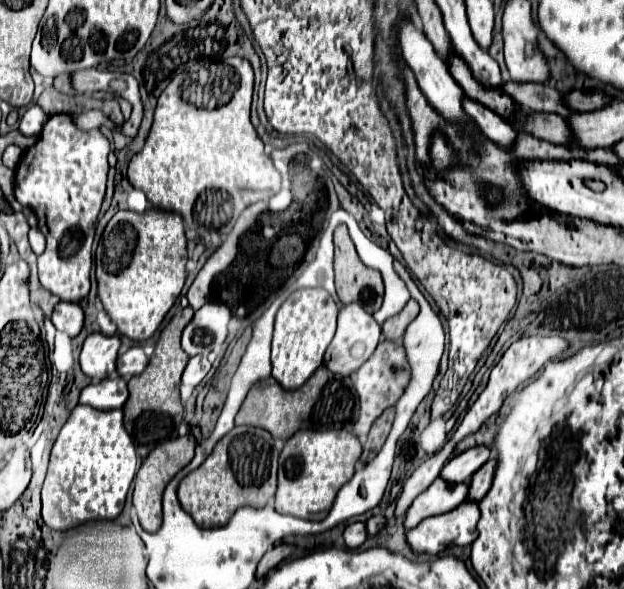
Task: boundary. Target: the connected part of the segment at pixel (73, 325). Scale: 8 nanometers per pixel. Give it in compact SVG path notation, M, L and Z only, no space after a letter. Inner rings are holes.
M61 301L55 305L51 321L59 331L65 331L69 337L77 337L83 329L83 309L79 305Z

